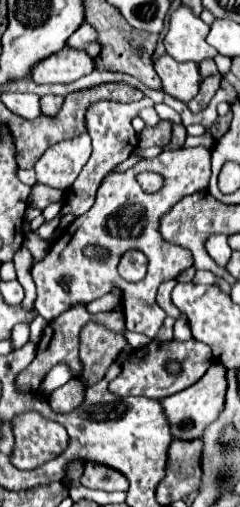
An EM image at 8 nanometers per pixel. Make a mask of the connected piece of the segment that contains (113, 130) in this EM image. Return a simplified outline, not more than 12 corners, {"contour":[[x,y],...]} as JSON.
{"contour":[[96,102],[86,126],[92,156],[64,206],[36,234],[50,240],[66,214],[82,216],[102,178],[136,148],[140,102]]}

